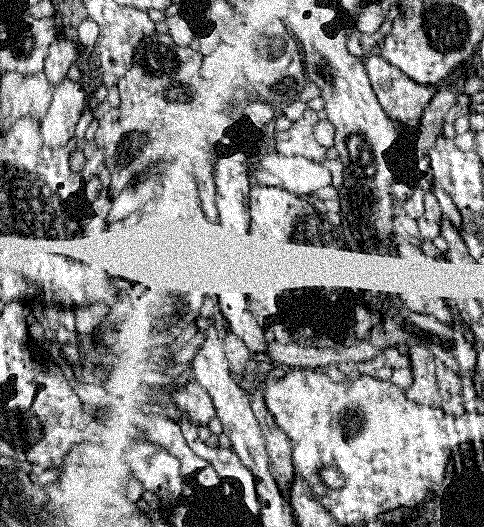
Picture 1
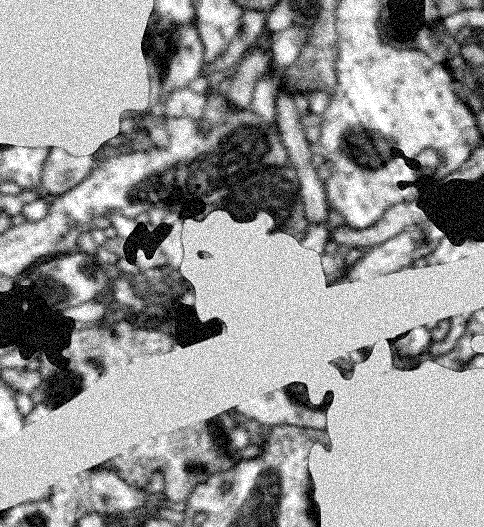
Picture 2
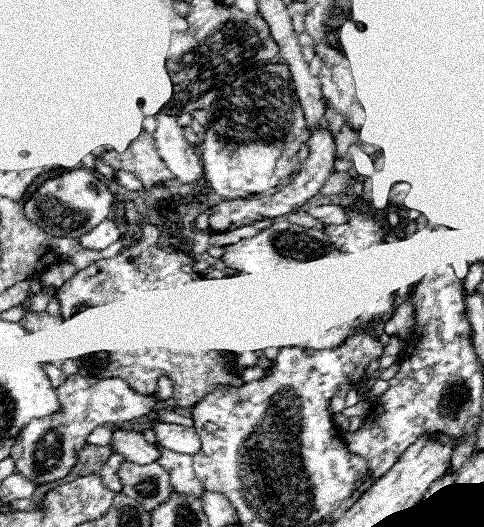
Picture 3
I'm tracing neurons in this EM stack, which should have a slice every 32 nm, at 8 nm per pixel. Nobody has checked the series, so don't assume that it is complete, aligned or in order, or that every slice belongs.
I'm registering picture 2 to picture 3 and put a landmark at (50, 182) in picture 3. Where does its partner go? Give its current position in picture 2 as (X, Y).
(45, 262)

